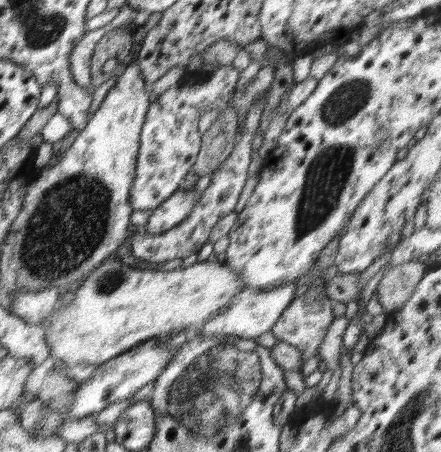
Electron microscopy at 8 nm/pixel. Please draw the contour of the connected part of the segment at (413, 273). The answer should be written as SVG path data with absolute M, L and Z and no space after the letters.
M424 258L396 265L386 271L375 292L383 307L382 312L390 316L401 309L415 292L425 273Z

